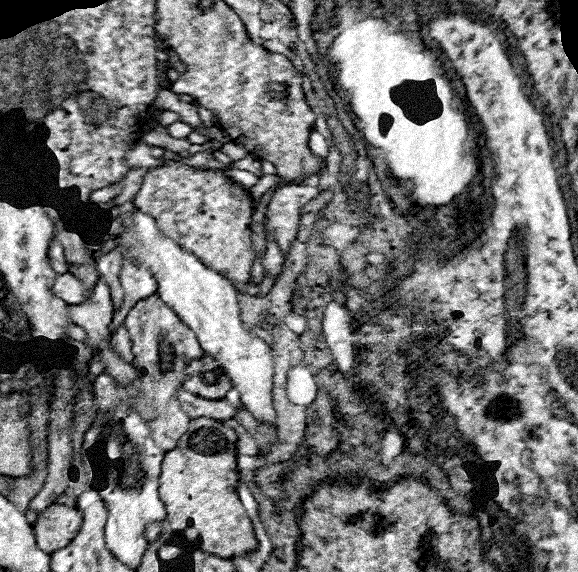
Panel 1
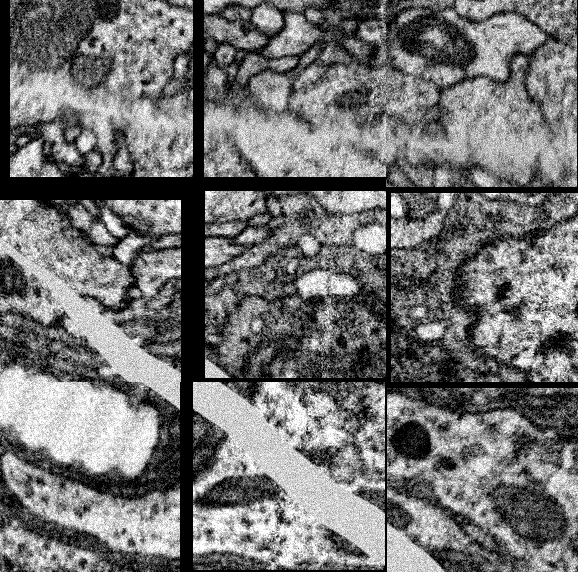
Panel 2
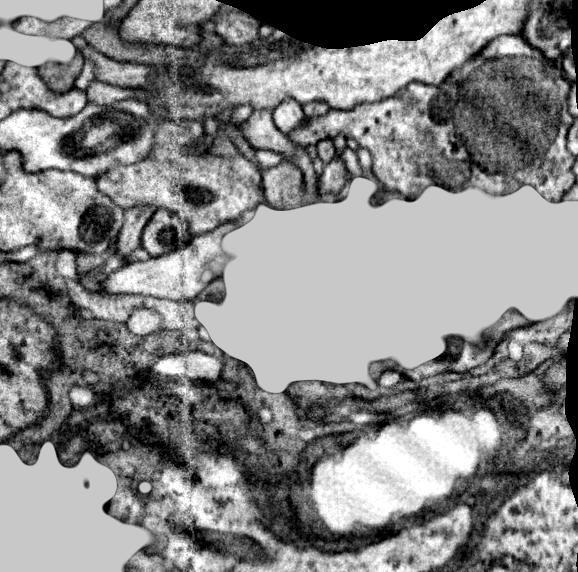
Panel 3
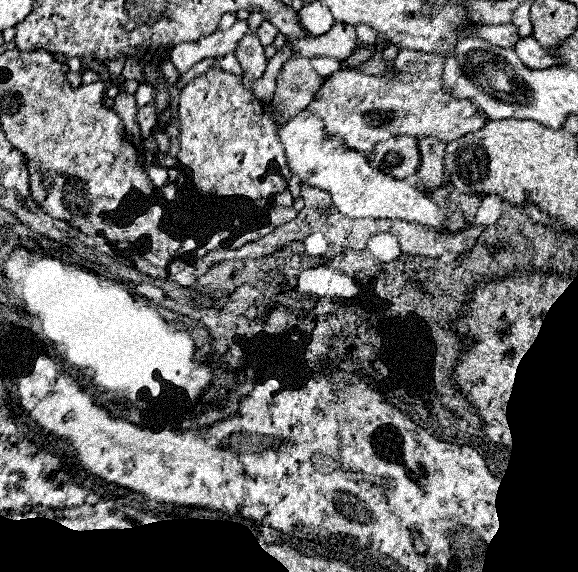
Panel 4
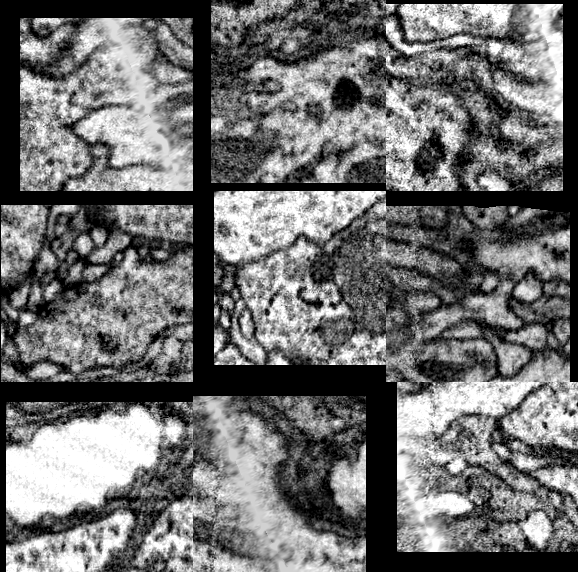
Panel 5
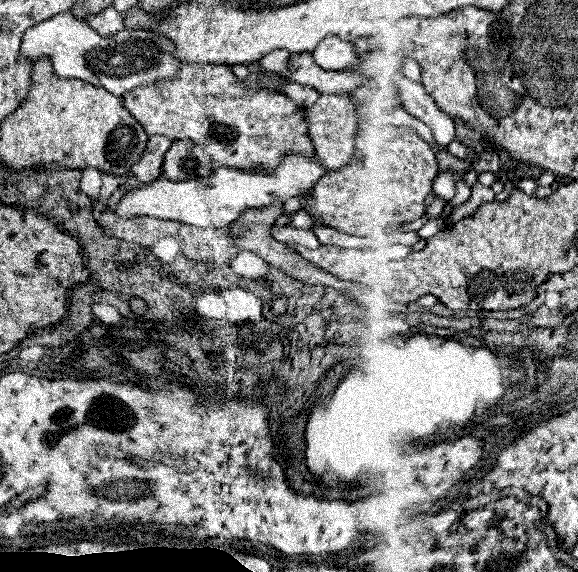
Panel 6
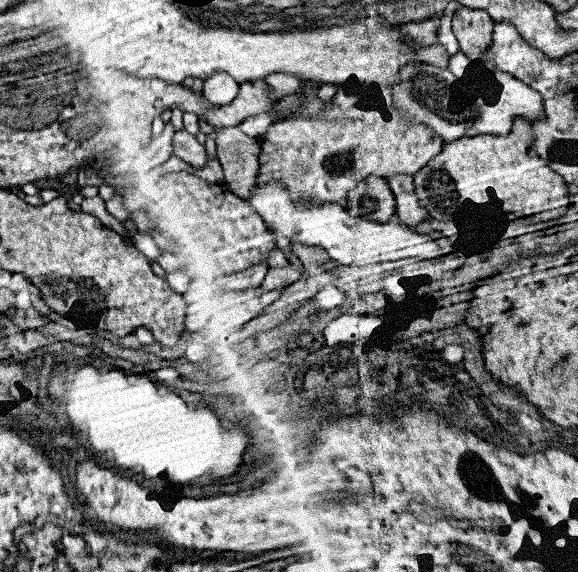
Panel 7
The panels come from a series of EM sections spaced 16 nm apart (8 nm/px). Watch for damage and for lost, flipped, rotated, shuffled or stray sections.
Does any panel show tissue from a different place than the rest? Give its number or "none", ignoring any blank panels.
none

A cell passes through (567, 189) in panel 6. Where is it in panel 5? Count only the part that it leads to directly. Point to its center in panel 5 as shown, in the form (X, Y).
(111, 322)

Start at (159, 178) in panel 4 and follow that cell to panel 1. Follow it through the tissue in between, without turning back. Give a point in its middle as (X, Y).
(237, 151)

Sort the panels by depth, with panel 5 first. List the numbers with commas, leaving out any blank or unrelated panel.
5, 1, 2, 3, 4, 7, 6

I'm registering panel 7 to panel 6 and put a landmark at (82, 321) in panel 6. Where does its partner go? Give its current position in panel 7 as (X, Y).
(472, 370)

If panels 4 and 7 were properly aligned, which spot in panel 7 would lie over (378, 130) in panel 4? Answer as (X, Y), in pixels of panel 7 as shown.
(343, 176)

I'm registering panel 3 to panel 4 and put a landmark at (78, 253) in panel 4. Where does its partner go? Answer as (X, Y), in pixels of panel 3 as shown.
(432, 399)

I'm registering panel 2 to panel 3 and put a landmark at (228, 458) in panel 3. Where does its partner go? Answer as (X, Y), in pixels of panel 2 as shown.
(287, 373)

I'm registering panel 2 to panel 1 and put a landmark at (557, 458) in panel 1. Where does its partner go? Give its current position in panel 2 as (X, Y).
(474, 479)

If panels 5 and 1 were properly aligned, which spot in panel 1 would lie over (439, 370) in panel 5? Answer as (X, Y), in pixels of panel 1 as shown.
(165, 354)

